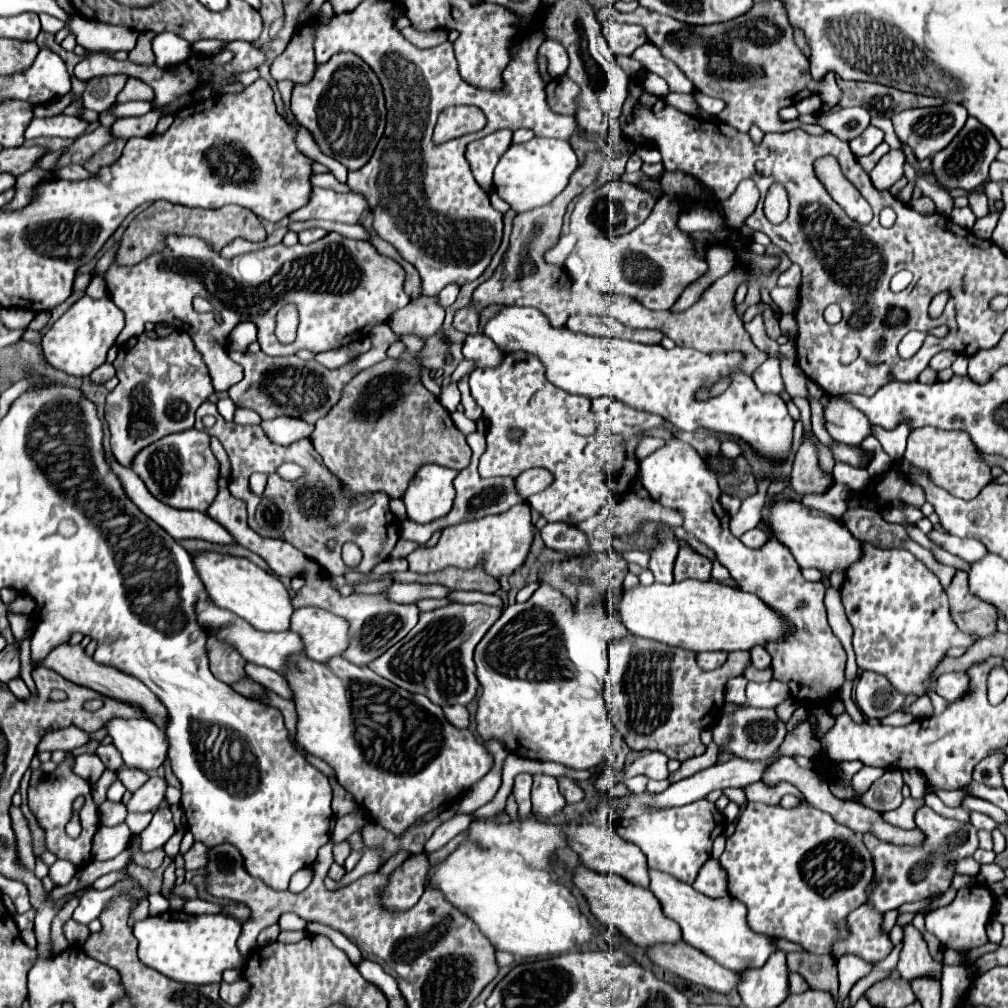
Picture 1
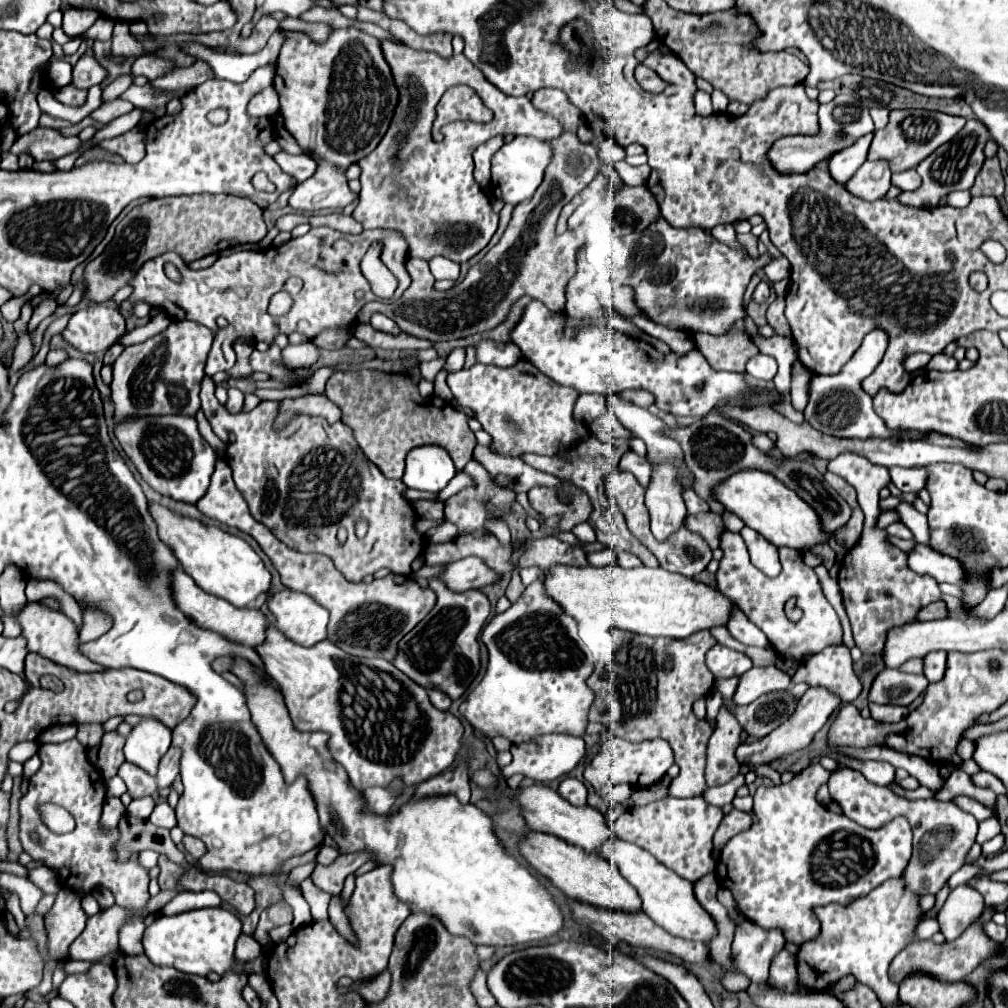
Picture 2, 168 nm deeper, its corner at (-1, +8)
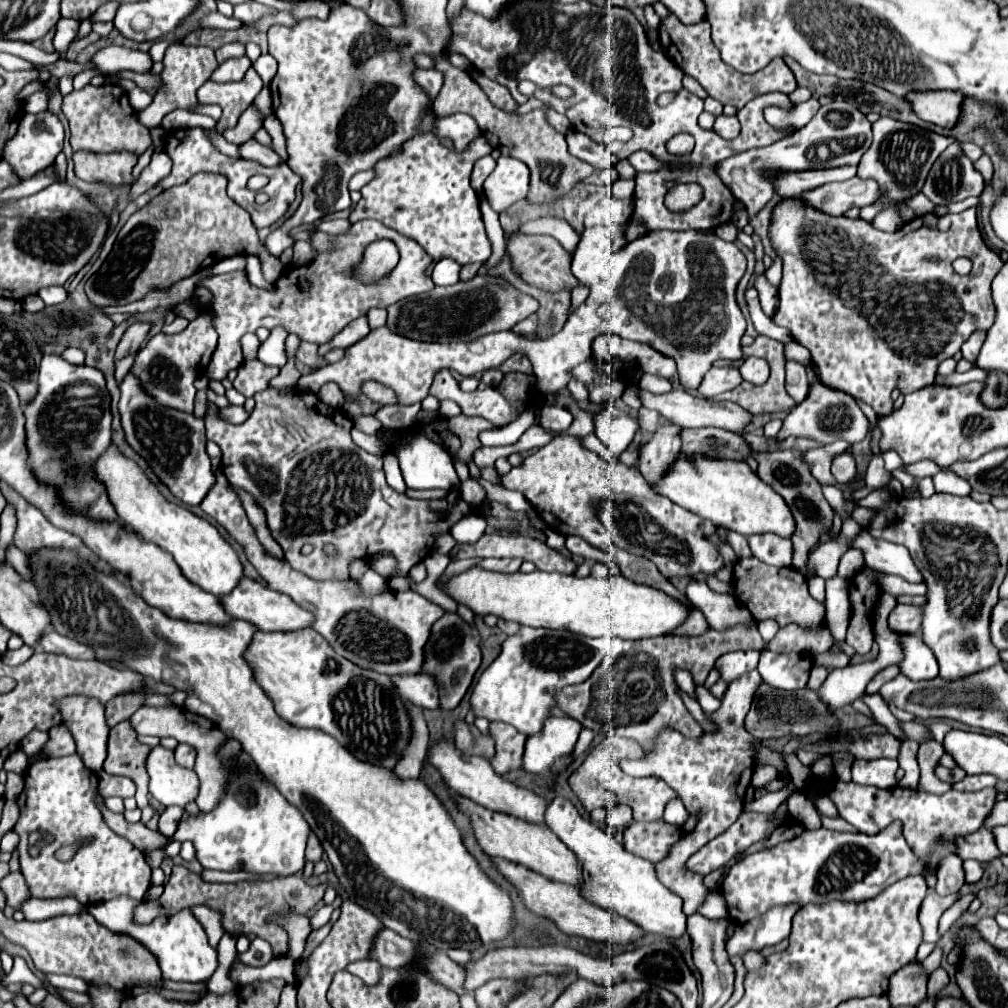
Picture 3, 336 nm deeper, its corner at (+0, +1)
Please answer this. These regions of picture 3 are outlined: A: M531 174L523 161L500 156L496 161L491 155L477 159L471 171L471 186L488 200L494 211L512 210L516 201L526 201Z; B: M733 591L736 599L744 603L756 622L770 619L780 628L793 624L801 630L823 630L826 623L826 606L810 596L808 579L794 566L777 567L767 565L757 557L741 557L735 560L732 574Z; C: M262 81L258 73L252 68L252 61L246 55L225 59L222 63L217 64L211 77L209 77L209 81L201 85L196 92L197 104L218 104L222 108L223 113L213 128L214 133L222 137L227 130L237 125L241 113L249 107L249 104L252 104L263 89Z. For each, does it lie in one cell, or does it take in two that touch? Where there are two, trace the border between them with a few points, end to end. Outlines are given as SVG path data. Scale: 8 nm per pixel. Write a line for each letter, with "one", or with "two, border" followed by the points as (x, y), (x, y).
A: two, border (496, 161), (493, 170), (482, 183), (482, 194)
B: one
C: two, border (251, 65), (239, 81), (208, 81)

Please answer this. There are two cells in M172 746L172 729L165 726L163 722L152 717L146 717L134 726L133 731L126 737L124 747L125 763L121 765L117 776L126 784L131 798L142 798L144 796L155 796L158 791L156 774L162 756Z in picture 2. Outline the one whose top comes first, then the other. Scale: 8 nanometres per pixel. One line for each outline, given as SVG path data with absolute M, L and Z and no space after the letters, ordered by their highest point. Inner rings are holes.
M146 717L126 737L125 761L139 766L155 778L162 756L171 746L172 729L155 718Z
M126 762L121 765L117 774L126 784L126 788L131 798L142 798L144 796L155 796L158 791L156 779L149 776L142 768Z

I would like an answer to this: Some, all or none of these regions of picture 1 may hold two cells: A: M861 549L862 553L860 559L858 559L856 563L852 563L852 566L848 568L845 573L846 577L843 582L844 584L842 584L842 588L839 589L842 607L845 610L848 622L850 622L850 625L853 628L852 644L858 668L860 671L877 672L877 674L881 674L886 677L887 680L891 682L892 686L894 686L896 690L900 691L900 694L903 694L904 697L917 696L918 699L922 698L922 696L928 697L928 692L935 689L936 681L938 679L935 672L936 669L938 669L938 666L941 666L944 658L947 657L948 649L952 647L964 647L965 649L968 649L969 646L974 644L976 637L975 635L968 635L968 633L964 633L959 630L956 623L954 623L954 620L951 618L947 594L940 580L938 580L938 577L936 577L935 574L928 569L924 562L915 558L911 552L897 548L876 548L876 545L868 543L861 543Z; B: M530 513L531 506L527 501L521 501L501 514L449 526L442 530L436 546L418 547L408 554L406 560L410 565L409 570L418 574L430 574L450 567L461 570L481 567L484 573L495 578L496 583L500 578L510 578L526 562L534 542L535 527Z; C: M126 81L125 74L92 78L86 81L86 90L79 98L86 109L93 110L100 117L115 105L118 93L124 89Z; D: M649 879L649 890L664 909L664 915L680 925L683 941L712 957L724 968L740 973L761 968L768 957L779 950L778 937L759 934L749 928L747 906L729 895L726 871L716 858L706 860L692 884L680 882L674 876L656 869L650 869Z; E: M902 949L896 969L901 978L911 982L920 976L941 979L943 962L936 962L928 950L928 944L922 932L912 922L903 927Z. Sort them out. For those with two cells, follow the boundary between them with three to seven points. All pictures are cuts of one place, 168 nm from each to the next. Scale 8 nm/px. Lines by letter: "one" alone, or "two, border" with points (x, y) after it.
A: one
B: one
C: one
D: two, border (690, 885), (706, 895), (728, 895)
E: one

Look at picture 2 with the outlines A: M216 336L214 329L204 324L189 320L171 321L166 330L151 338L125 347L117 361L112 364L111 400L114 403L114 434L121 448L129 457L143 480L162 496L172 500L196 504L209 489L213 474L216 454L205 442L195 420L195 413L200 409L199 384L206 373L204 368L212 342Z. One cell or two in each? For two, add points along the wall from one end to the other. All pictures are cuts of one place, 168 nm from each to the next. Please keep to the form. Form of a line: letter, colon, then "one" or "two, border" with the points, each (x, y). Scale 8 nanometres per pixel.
A: two, border (193, 416), (186, 414), (142, 414), (123, 418), (116, 424)

